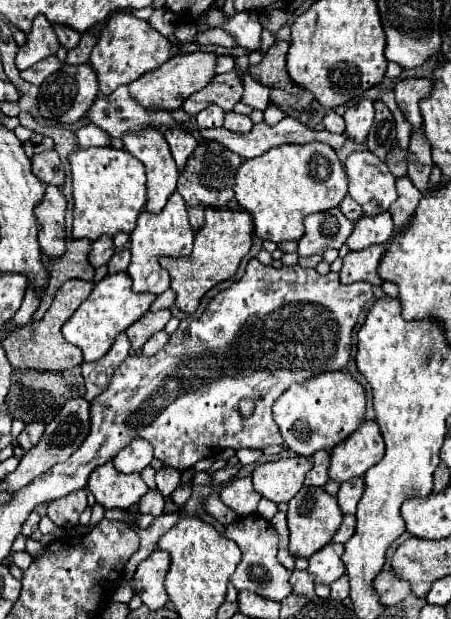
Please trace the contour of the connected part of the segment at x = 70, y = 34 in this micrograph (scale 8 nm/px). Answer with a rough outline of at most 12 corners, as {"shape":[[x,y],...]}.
{"shape":[[54,24],[60,44],[68,50],[80,40],[74,28]]}

